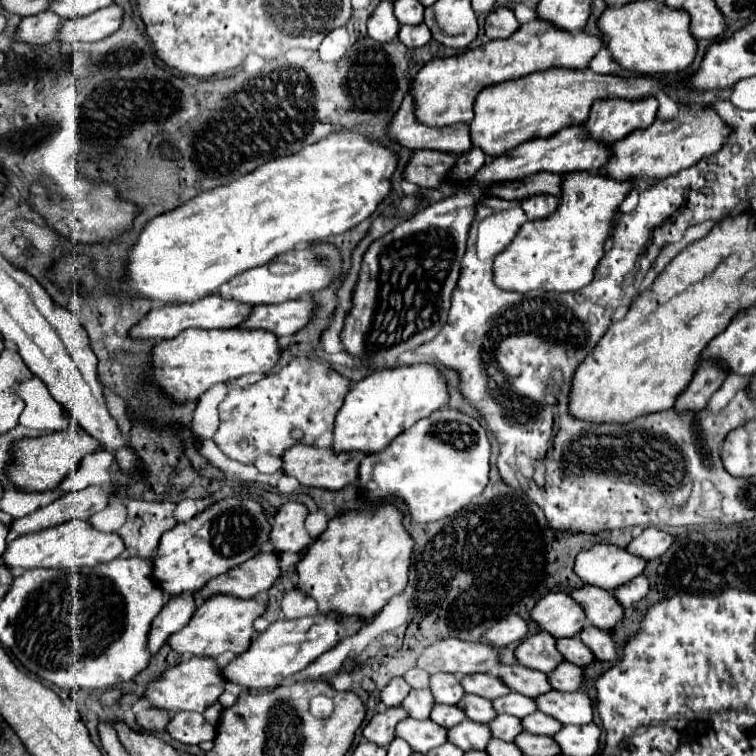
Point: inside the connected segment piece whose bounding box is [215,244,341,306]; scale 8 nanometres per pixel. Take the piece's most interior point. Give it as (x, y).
(303, 271)

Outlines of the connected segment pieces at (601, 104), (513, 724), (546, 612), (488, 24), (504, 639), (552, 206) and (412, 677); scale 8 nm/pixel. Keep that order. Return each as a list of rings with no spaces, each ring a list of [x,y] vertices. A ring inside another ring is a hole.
[[[621,98],[597,100],[583,128],[593,140],[613,144],[617,140],[627,138],[631,132],[639,128],[649,128],[655,120],[655,112],[655,98],[643,98],[637,102]]]
[[[499,714],[493,722],[489,722],[489,728],[493,732],[493,738],[501,738],[501,740],[513,740],[517,734],[523,732],[521,718],[509,714]]]
[[[549,592],[543,596],[531,610],[531,618],[555,638],[577,636],[587,622],[583,606],[567,592]]]
[[[507,6],[495,8],[495,10],[485,18],[485,36],[487,36],[489,40],[509,38],[517,28],[519,28],[519,22],[517,22],[515,14],[511,12],[511,8],[507,8]]]
[[[509,614],[507,618],[497,622],[497,626],[493,626],[485,634],[485,640],[491,642],[493,646],[501,648],[501,646],[507,646],[511,642],[523,640],[527,636],[527,632],[529,632],[529,624],[519,614]]]
[[[547,194],[525,198],[521,202],[521,208],[523,208],[523,212],[527,214],[529,220],[543,220],[543,218],[553,216],[555,210],[557,210],[557,206],[559,206],[559,198],[547,196]]]
[[[411,668],[407,674],[405,674],[405,680],[413,686],[413,688],[427,688],[429,686],[429,678],[431,674],[421,670],[421,668]]]

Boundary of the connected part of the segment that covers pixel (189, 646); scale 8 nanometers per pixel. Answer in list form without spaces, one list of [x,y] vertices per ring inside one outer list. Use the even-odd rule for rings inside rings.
[[[223,594],[213,596],[195,610],[189,624],[183,630],[179,630],[169,638],[169,646],[179,654],[193,654],[193,656],[207,656],[207,658],[217,658],[219,654],[225,652],[243,654],[253,638],[253,620],[263,612],[265,612],[265,604],[257,602],[255,598],[241,600]]]

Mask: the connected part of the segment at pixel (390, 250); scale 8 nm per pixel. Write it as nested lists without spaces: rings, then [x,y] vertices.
[[[569,126],[551,138],[533,138],[493,158],[471,180],[459,184],[449,198],[425,206],[413,218],[403,220],[375,240],[363,256],[351,296],[351,310],[341,330],[347,354],[365,362],[373,372],[393,368],[399,360],[397,356],[419,348],[441,332],[451,308],[451,292],[459,278],[467,234],[475,220],[475,206],[487,196],[485,192],[491,186],[523,180],[541,170],[557,174],[575,170],[597,172],[605,158],[609,158],[609,146],[597,146],[597,142],[585,138],[581,126]]]

